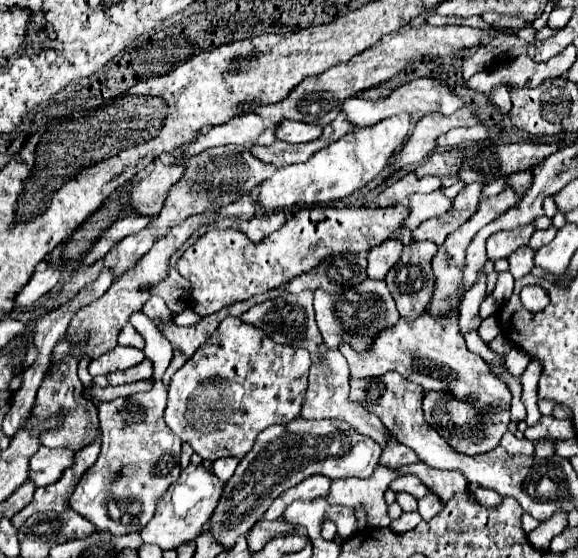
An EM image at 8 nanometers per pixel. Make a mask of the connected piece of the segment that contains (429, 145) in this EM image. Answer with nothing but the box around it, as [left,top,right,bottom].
[395,106,479,170]

